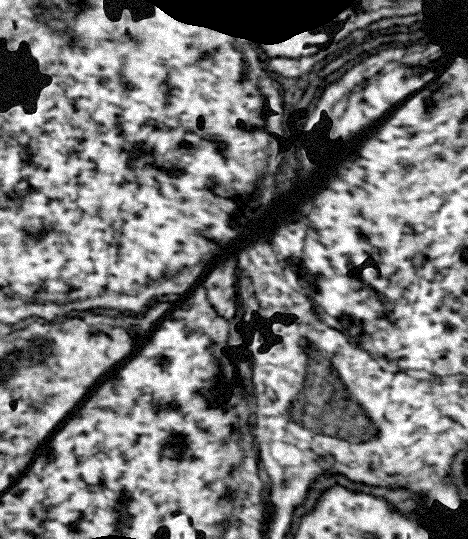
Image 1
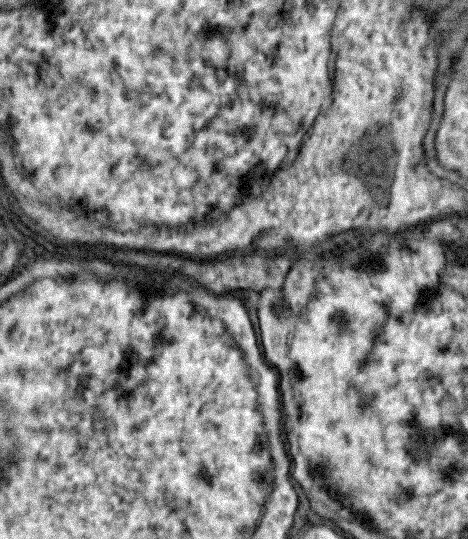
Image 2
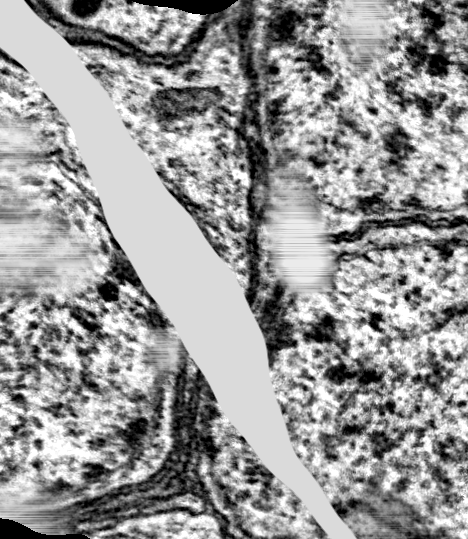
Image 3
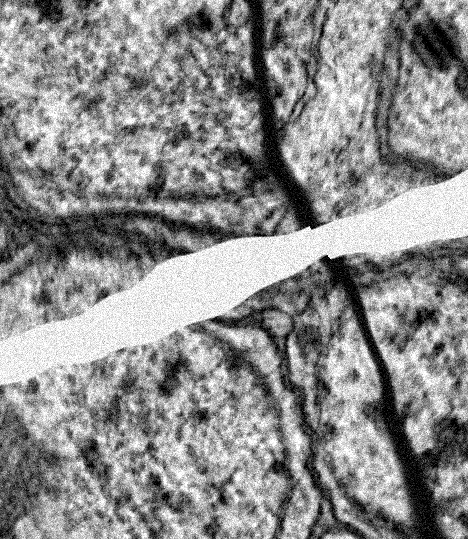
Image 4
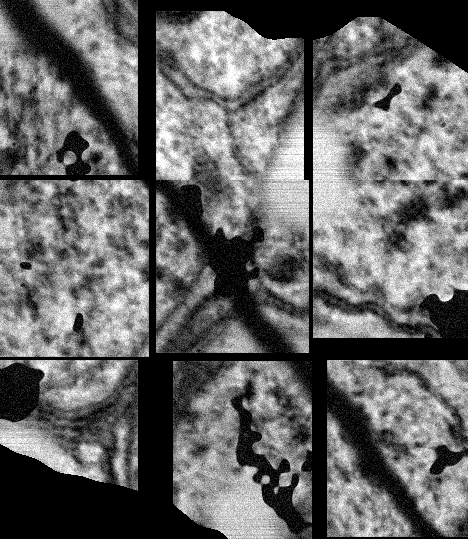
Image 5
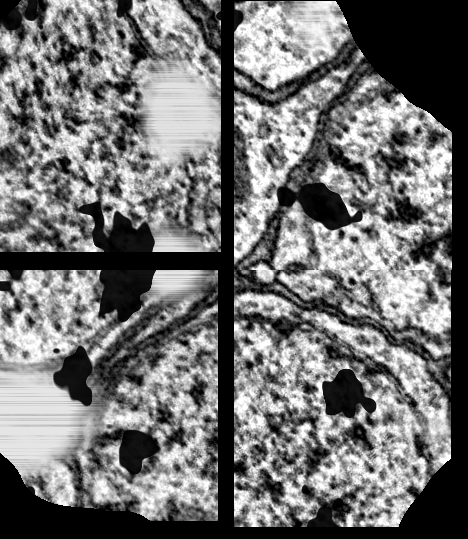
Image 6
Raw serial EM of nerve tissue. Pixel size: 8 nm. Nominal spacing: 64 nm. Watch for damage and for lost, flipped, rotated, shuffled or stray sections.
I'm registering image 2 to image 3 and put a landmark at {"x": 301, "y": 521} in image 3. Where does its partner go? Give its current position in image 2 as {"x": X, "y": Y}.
{"x": 1, "y": 378}

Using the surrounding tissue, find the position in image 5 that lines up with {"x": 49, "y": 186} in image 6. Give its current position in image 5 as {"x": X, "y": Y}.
{"x": 55, "y": 220}

